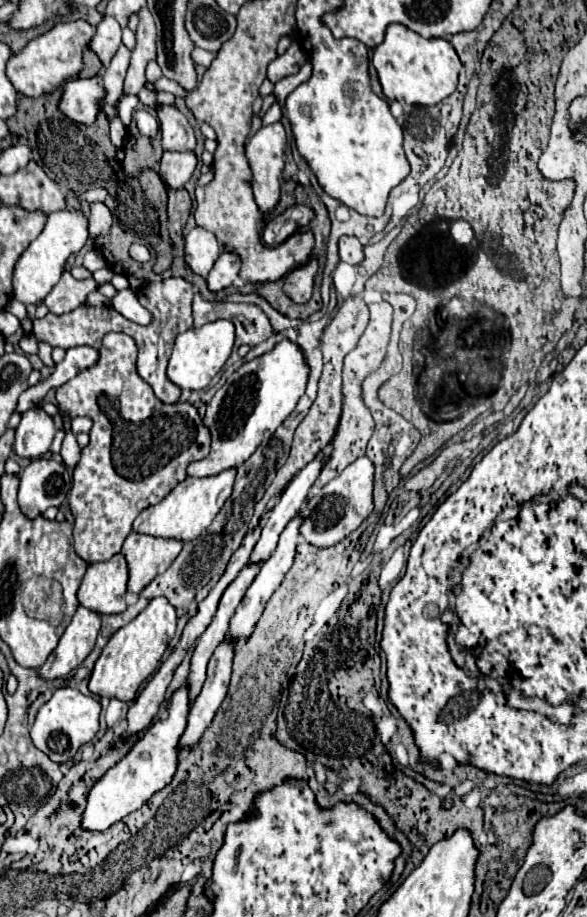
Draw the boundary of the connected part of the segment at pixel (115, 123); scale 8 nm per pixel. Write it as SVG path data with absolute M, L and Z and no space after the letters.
M115 114L115 116L111 118L111 142L113 142L117 148L121 148L125 136L127 136L127 128L123 126L119 114Z

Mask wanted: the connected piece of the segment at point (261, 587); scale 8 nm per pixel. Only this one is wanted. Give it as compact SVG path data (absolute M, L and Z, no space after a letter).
M295 516L295 518L287 524L287 528L285 528L285 532L281 534L279 544L277 544L277 548L275 548L271 560L267 560L267 562L261 566L257 578L255 578L253 584L249 586L249 590L247 590L247 594L243 596L243 600L241 600L241 604L239 604L239 608L237 608L237 612L235 612L235 616L231 618L227 636L233 638L235 644L247 640L247 638L253 634L255 624L257 624L257 620L261 618L261 614L263 614L263 610L265 610L265 604L269 602L269 598L273 596L273 592L275 592L277 586L281 584L283 576L289 572L289 568L291 568L291 564L293 564L293 558L295 558L295 546L297 546L297 538L299 538L299 526L301 526L301 516Z

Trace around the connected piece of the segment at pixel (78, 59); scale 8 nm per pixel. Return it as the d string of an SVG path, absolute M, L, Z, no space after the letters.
M85 20L57 24L47 34L31 40L19 54L9 58L7 62L9 82L15 86L17 92L31 98L61 88L65 82L77 78L77 74L83 70L83 50L89 46L93 34L95 34L93 28Z

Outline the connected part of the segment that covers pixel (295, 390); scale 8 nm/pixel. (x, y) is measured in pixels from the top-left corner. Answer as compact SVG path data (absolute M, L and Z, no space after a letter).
M281 340L271 352L235 370L207 404L207 412L203 416L203 426L211 432L213 438L211 454L205 460L189 464L187 476L205 478L215 476L227 468L239 468L259 448L259 444L269 440L283 424L283 420L295 410L297 400L305 392L307 378L309 368L305 368L301 350L289 340Z

